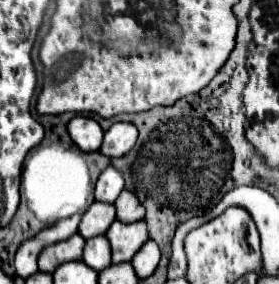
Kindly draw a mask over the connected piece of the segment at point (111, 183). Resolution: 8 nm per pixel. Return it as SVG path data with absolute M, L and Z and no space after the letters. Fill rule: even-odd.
M107 167L95 185L95 201L103 201L103 203L113 203L119 193L123 191L123 177L117 169ZM107 173L115 173L115 175L107 175Z

